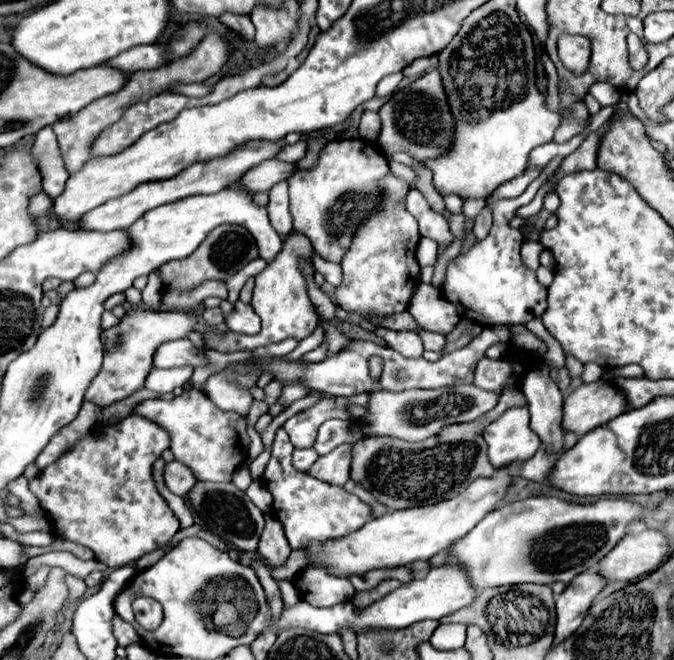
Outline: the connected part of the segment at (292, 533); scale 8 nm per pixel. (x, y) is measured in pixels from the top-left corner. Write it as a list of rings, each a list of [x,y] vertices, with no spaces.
[[[279,428],[263,480],[267,482],[267,488],[273,494],[273,512],[283,524],[285,536],[293,550],[307,548],[307,544],[311,542],[325,542],[339,536],[347,536],[359,530],[367,520],[371,520],[369,504],[361,502],[355,494],[349,494],[341,486],[321,482],[305,472],[295,470],[291,464],[291,452],[293,444],[289,442],[289,436],[283,428]]]

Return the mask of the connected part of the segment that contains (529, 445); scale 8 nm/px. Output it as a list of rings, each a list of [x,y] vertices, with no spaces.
[[[509,408],[501,418],[491,422],[483,438],[489,446],[489,460],[495,468],[529,460],[541,446],[539,436],[529,428],[529,408]]]

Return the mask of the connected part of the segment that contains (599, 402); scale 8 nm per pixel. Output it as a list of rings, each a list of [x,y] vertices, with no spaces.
[[[597,380],[577,386],[563,404],[563,426],[583,436],[627,410],[627,398],[611,382]]]

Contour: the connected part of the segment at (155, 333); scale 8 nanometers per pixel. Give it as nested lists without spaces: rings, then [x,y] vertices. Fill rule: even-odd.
[[[131,306],[131,310],[125,312],[125,316],[119,320],[117,326],[101,332],[101,342],[105,348],[103,368],[95,376],[95,380],[91,380],[85,392],[85,400],[105,408],[117,400],[129,398],[133,392],[143,388],[147,372],[151,372],[153,368],[155,350],[165,342],[187,338],[189,332],[193,332],[195,324],[197,324],[197,314],[193,310],[191,312],[183,312],[183,310],[157,312],[157,310],[145,310],[141,306]]]

